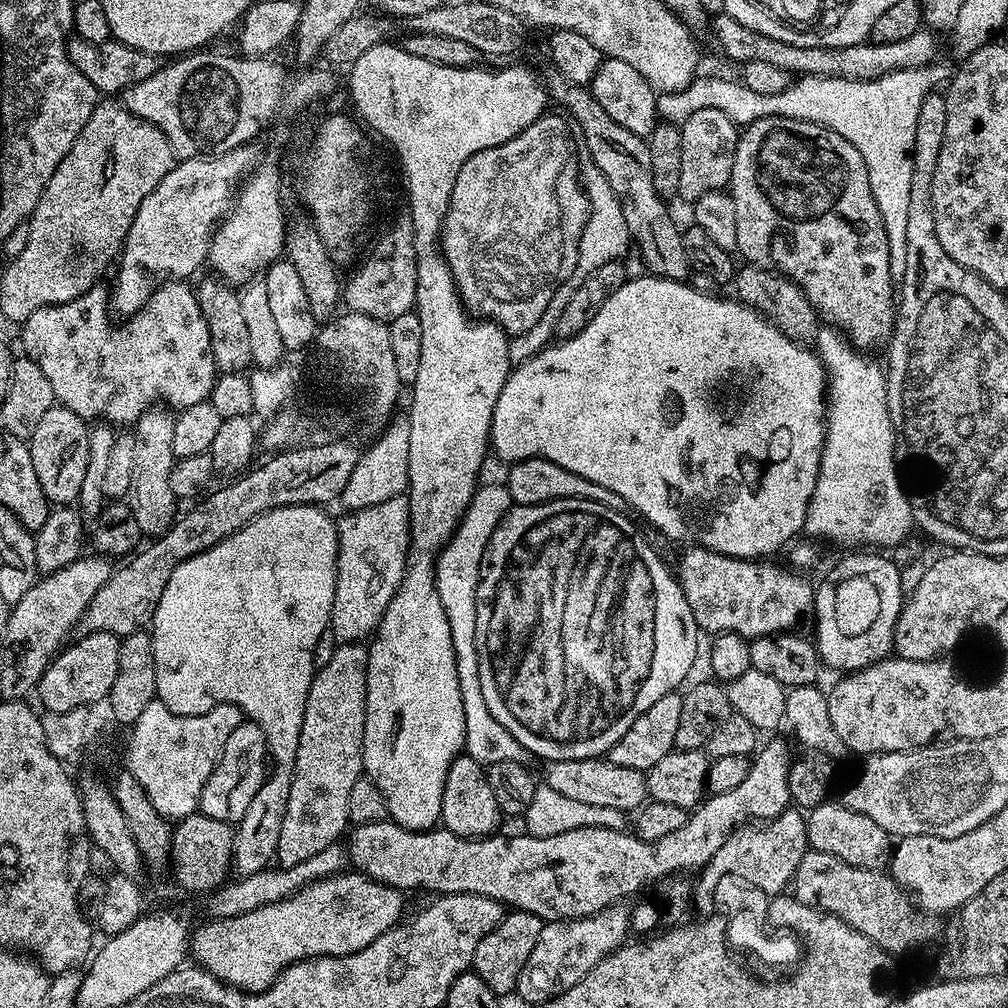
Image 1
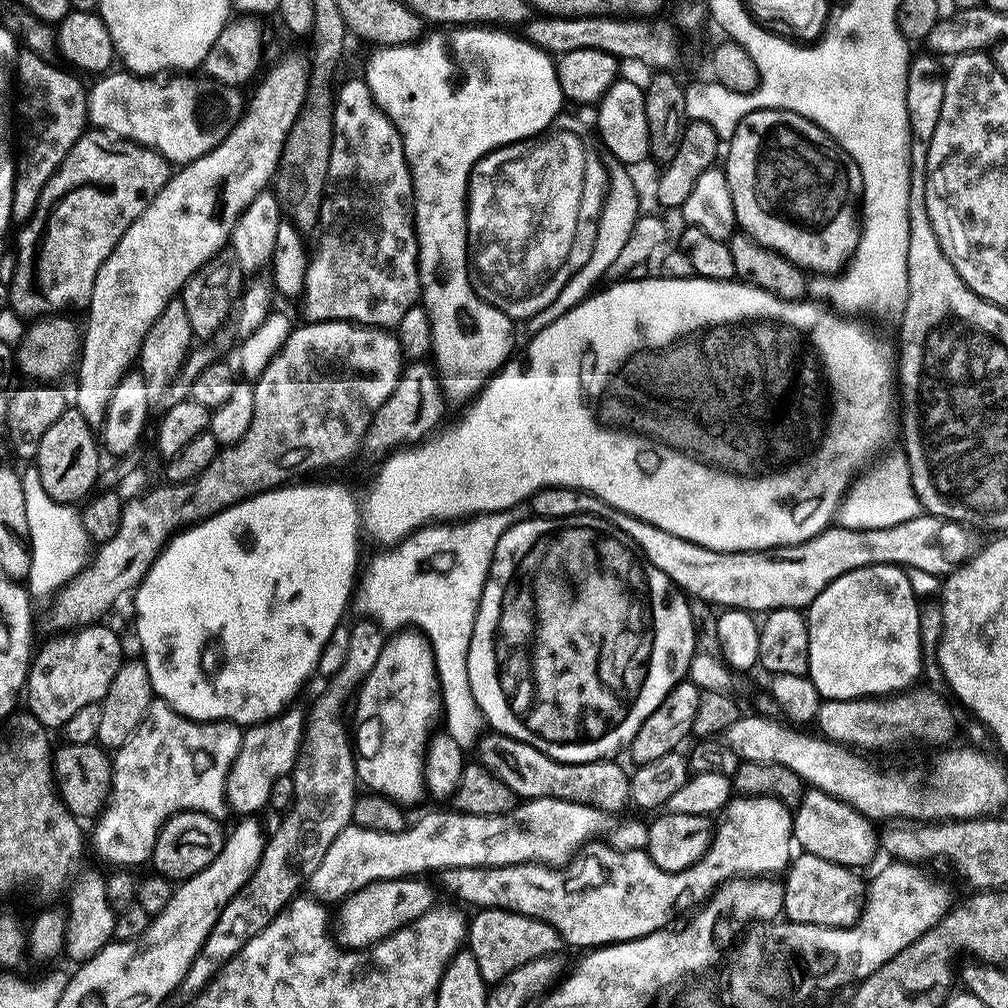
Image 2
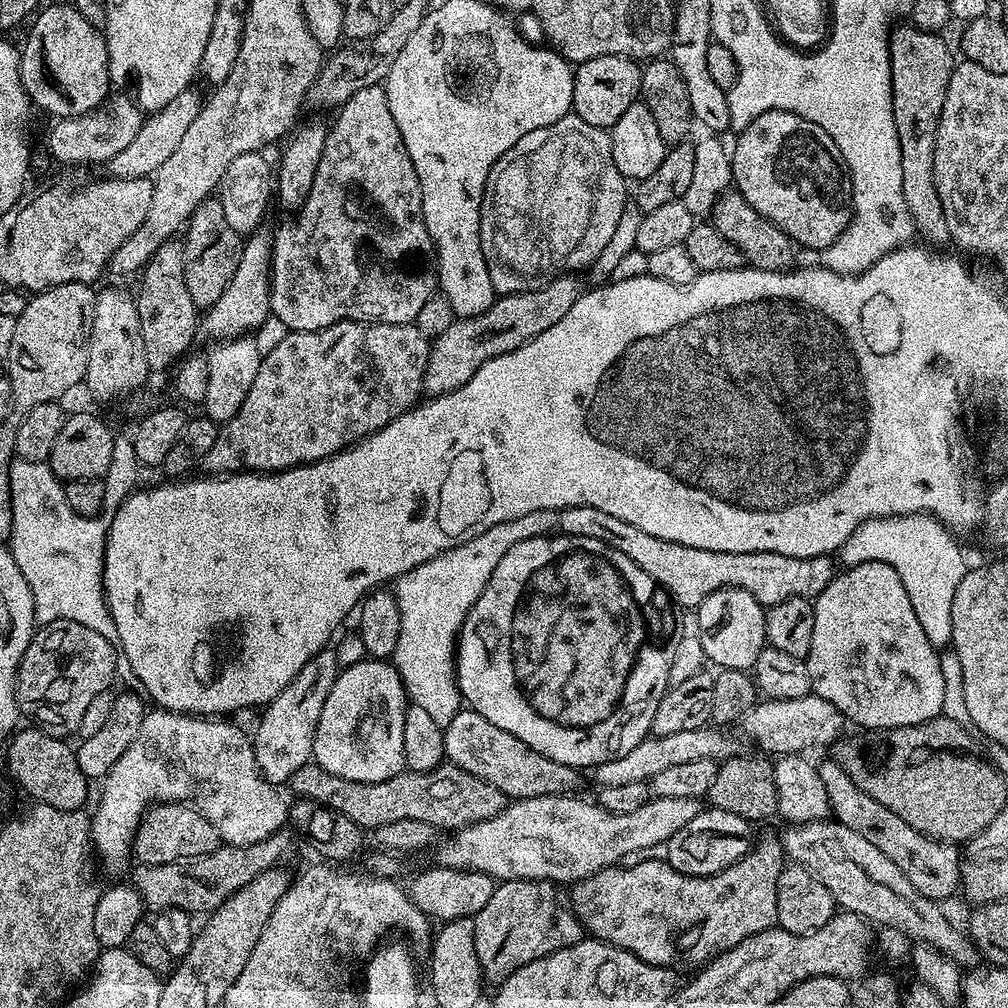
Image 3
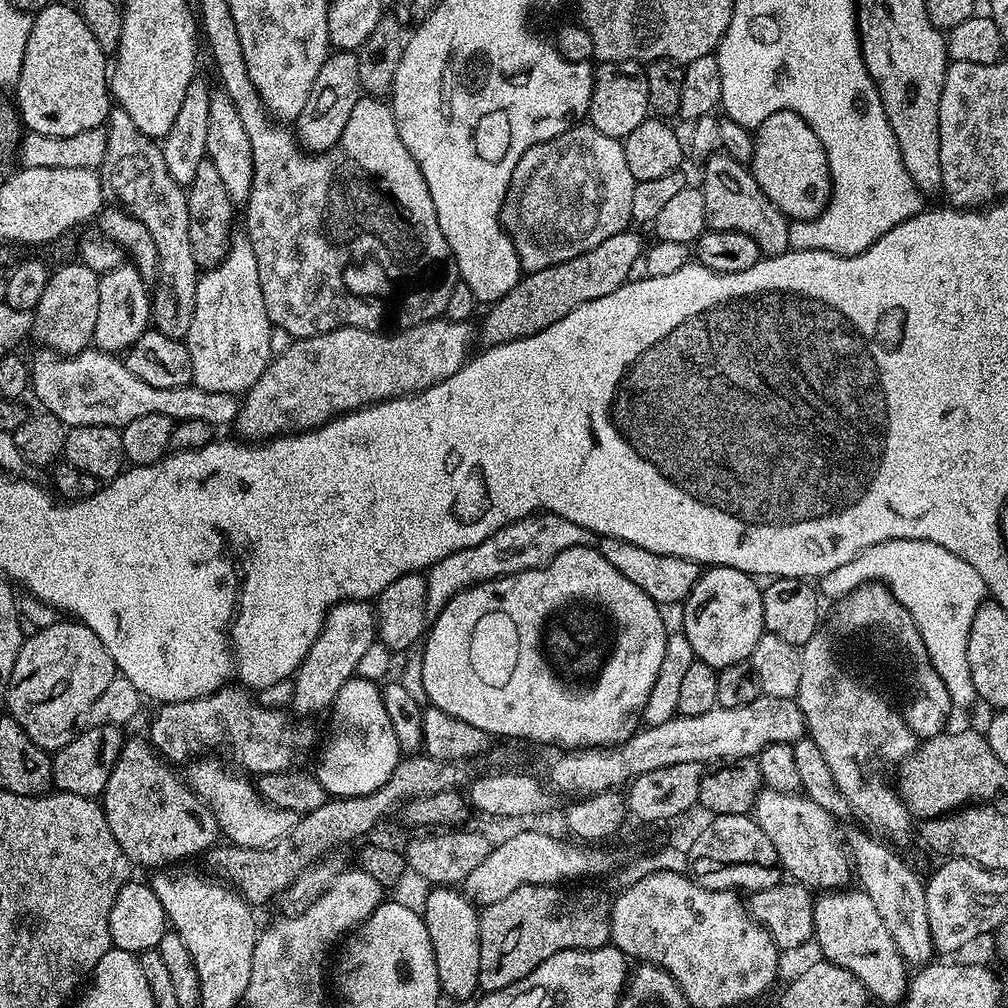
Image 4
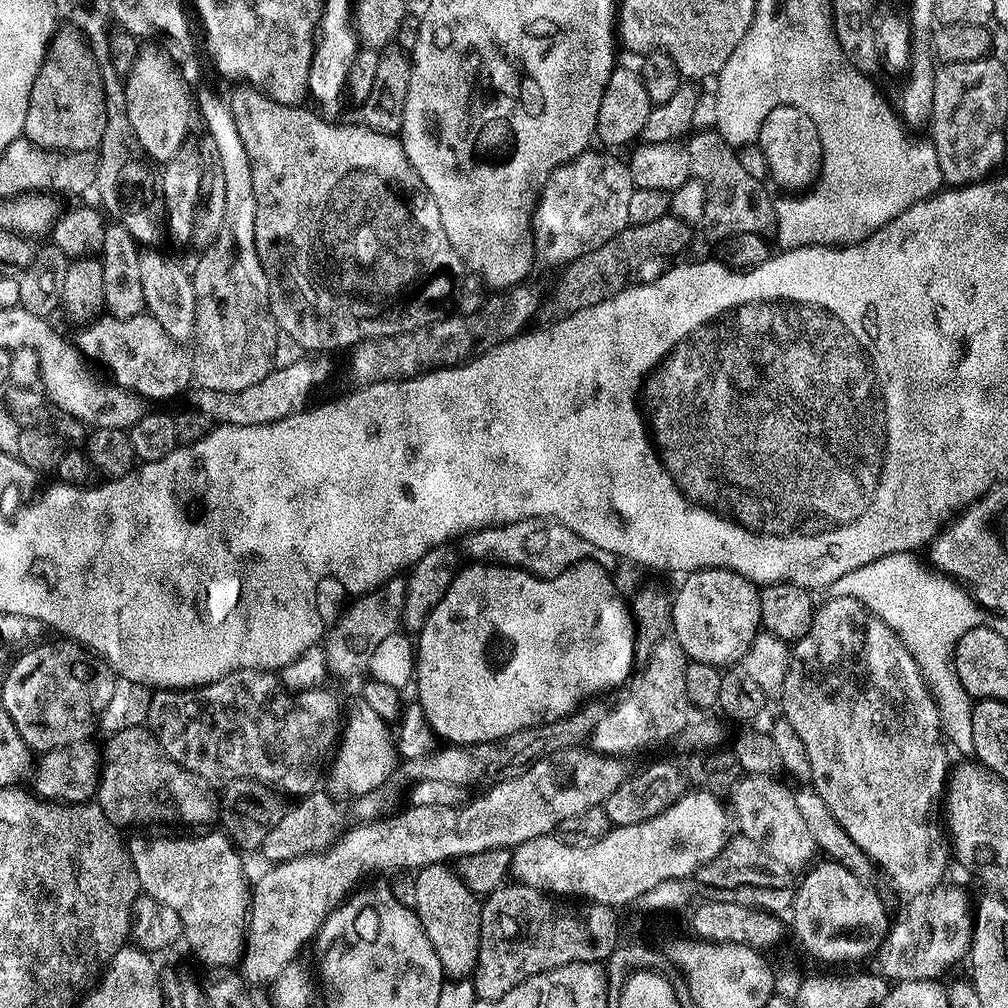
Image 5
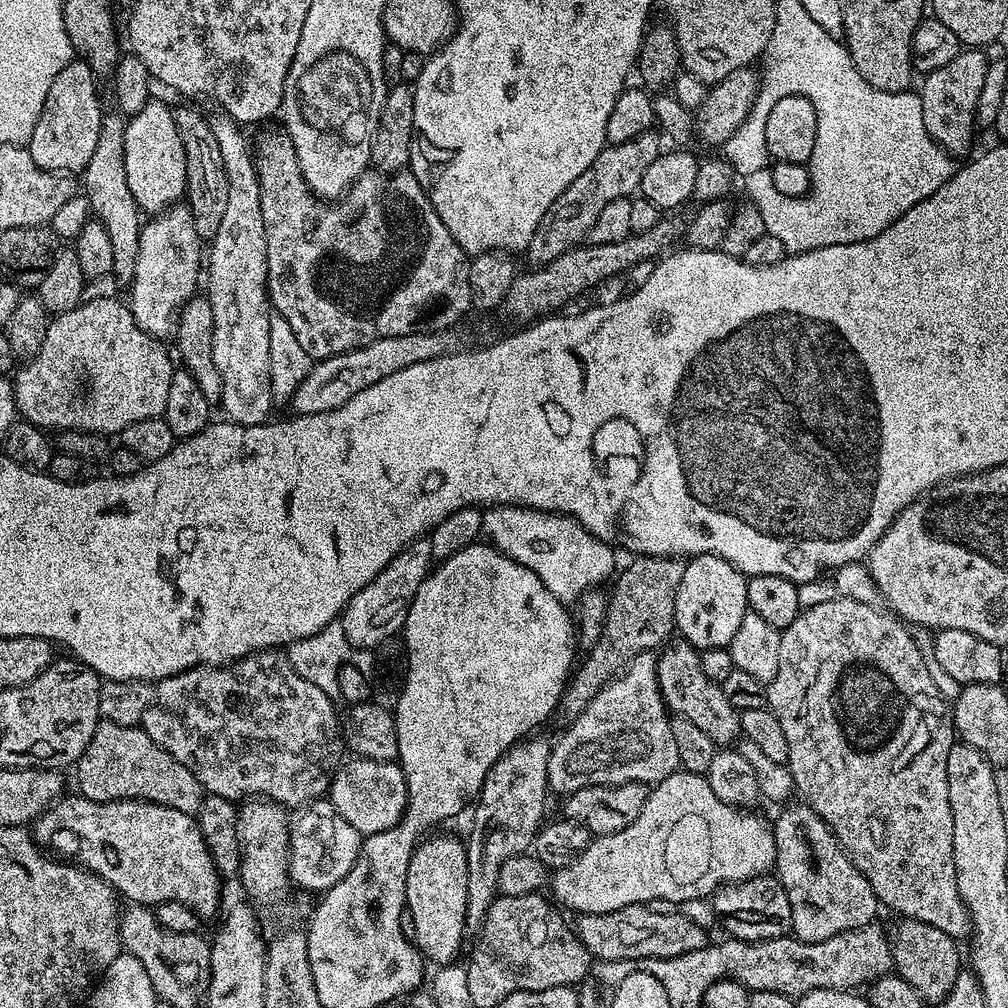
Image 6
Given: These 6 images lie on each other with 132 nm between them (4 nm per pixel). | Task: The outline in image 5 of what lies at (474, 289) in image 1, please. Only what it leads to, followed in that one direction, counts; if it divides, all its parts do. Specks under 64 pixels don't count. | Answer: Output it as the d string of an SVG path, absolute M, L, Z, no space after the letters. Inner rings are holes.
M589 150L576 156L567 164L561 164L544 181L539 196L536 197L536 209L532 211L532 247L535 255L548 264L567 266L579 256L590 254L598 246L610 242L624 228L629 227L630 194L633 190L632 175L623 159L603 156L600 152Z

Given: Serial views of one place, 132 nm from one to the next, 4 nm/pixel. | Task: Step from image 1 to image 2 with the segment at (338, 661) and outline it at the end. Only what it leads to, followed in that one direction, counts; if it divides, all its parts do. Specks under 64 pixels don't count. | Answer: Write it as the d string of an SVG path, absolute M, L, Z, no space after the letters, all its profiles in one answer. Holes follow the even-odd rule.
M360 618L357 621L356 625L348 628L350 648L346 650L346 660L325 683L328 685L313 702L312 709L307 709L300 753L290 773L292 809L281 818L280 825L273 832L271 829L254 874L242 890L230 898L222 914L218 914L218 922L214 922L200 955L194 958L184 976L185 989L205 988L224 967L224 961L237 956L245 942L257 936L303 889L300 888L303 884L305 887L314 870L318 870L318 862L322 862L326 850L330 850L330 842L334 842L341 830L352 823L352 811L358 795L356 758L353 737L349 729L348 732L344 729L344 720L340 715L344 712L344 699L348 695L349 699L357 691L374 662L378 662L378 654L382 654L386 639L384 629L375 620Z

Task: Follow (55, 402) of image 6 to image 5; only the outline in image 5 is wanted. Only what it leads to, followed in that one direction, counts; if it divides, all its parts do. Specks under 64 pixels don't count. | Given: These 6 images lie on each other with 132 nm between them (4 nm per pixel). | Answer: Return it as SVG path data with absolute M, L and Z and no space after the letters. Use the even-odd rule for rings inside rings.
M100 314L81 328L84 329L74 337L74 343L81 353L88 358L100 356L101 362L108 367L108 372L112 375L109 377L121 388L130 388L138 395L143 396L145 401L168 400L171 396L186 391L188 383L193 383L194 360L189 349L183 344L174 342L174 338L170 338L170 334L166 334L166 330L162 330L162 325L150 315L141 314L119 320L116 316Z

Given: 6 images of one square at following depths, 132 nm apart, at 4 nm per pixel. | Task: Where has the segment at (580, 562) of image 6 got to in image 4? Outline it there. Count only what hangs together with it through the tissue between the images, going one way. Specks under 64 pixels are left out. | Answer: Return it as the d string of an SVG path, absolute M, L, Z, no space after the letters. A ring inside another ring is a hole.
M537 512L523 516L521 520L502 526L490 538L478 542L478 546L470 546L466 550L458 550L437 564L427 569L428 611L435 614L441 612L463 590L484 580L495 580L497 576L512 576L515 572L525 572L530 568L543 568L553 558L567 548L582 548L591 545L594 534L566 518L553 512Z

